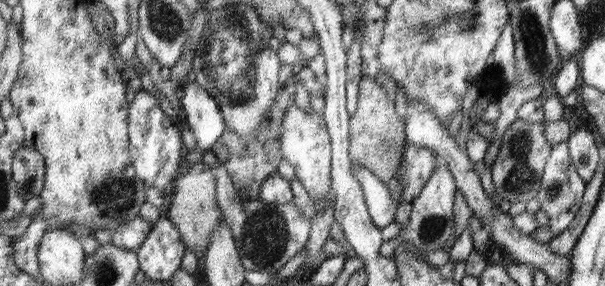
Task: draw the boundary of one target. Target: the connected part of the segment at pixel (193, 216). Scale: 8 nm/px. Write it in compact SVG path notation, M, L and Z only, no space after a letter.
M203 161L190 165L189 170L185 171L181 178L177 178L177 181L173 184L168 219L180 231L180 237L187 249L195 253L197 257L206 255L213 232L217 230L217 226L221 222L223 212L220 210L216 195L215 173Z

